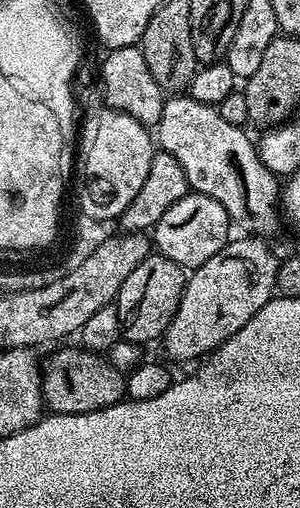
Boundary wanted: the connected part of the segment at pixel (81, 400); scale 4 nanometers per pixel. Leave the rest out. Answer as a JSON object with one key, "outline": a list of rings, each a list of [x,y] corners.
{"outline":[[[69,346],[55,351],[41,366],[41,390],[46,409],[57,414],[97,414],[97,411],[109,408],[126,397],[126,377],[111,366],[98,351],[83,346]]]}

